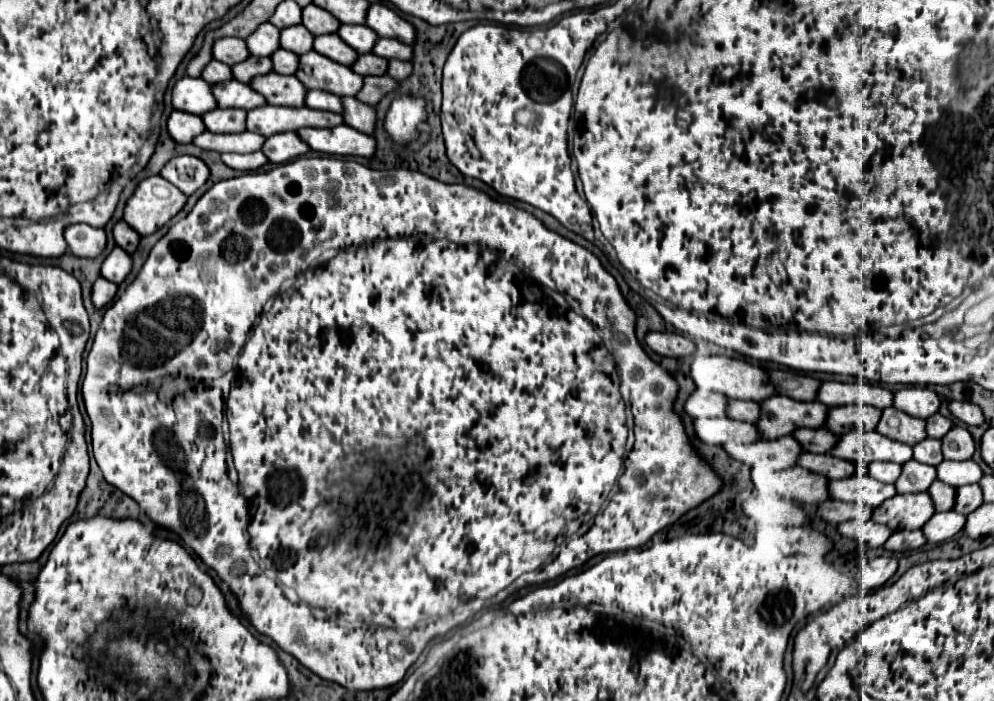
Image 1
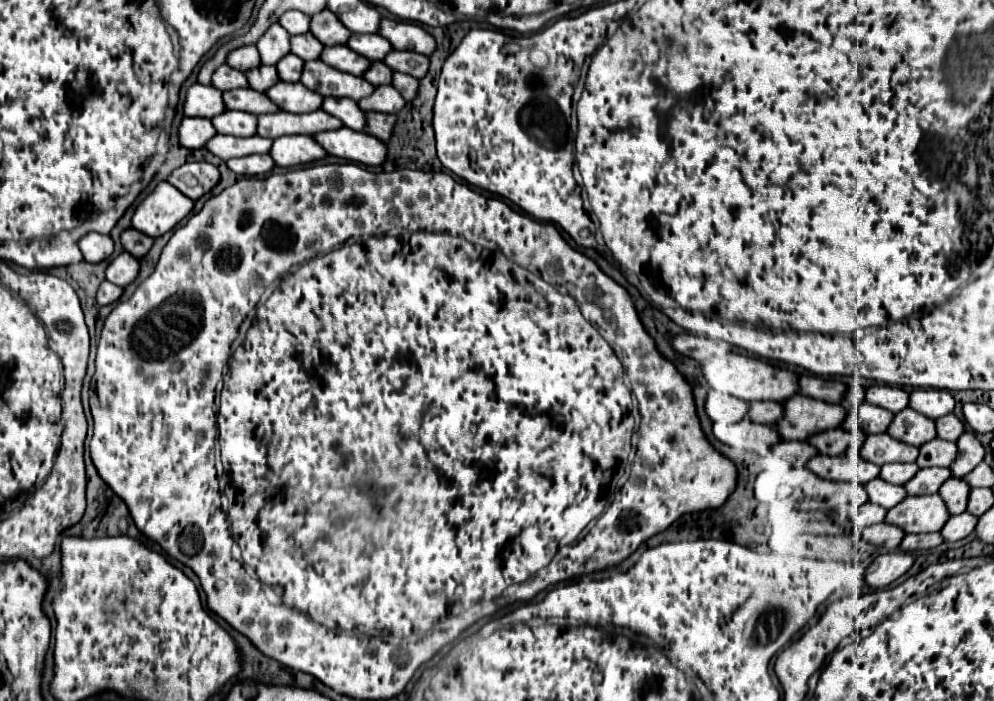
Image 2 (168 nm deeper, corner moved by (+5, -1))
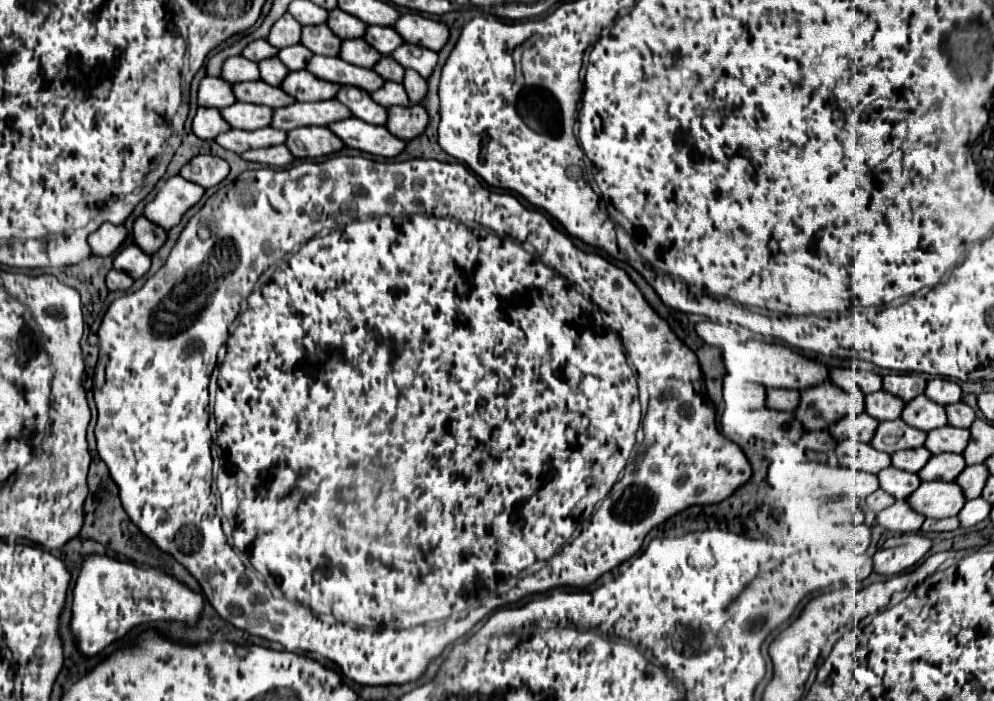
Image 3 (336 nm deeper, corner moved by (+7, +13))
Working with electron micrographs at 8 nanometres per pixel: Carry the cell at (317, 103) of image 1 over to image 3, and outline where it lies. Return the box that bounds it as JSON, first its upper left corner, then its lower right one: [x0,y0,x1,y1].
[337,87,387,125]

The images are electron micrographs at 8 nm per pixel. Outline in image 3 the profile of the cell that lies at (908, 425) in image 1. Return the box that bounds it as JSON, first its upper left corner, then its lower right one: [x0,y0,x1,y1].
[901,395,947,431]

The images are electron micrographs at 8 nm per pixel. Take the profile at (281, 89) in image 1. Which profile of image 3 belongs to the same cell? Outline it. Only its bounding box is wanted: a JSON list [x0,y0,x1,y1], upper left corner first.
[281,69,341,101]

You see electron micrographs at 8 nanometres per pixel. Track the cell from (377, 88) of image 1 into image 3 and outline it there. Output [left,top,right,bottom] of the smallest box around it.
[371,81,409,107]

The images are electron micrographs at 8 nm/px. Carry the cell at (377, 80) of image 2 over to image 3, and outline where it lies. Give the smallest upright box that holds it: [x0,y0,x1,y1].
[373,57,405,83]

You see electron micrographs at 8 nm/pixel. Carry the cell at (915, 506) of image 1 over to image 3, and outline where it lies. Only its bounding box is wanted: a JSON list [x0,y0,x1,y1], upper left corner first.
[907,481,965,519]

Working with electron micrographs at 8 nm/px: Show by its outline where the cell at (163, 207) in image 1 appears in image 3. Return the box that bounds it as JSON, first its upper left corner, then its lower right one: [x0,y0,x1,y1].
[145,175,205,229]

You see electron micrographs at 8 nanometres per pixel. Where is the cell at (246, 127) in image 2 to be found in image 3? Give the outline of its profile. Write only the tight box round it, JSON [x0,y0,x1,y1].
[221,101,273,131]

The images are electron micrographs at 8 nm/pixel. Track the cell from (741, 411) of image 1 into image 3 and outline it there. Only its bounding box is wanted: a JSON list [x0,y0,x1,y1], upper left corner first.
[767,389,801,411]

